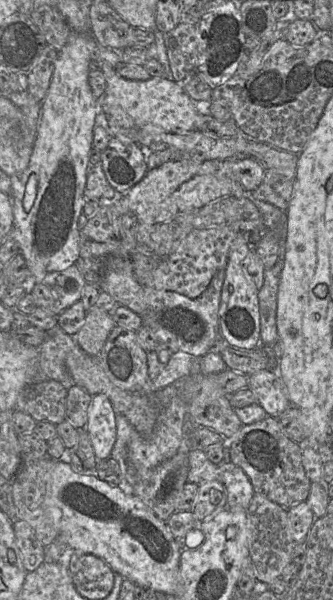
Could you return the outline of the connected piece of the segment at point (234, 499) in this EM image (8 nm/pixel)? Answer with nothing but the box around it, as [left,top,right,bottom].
[220,461,253,510]

